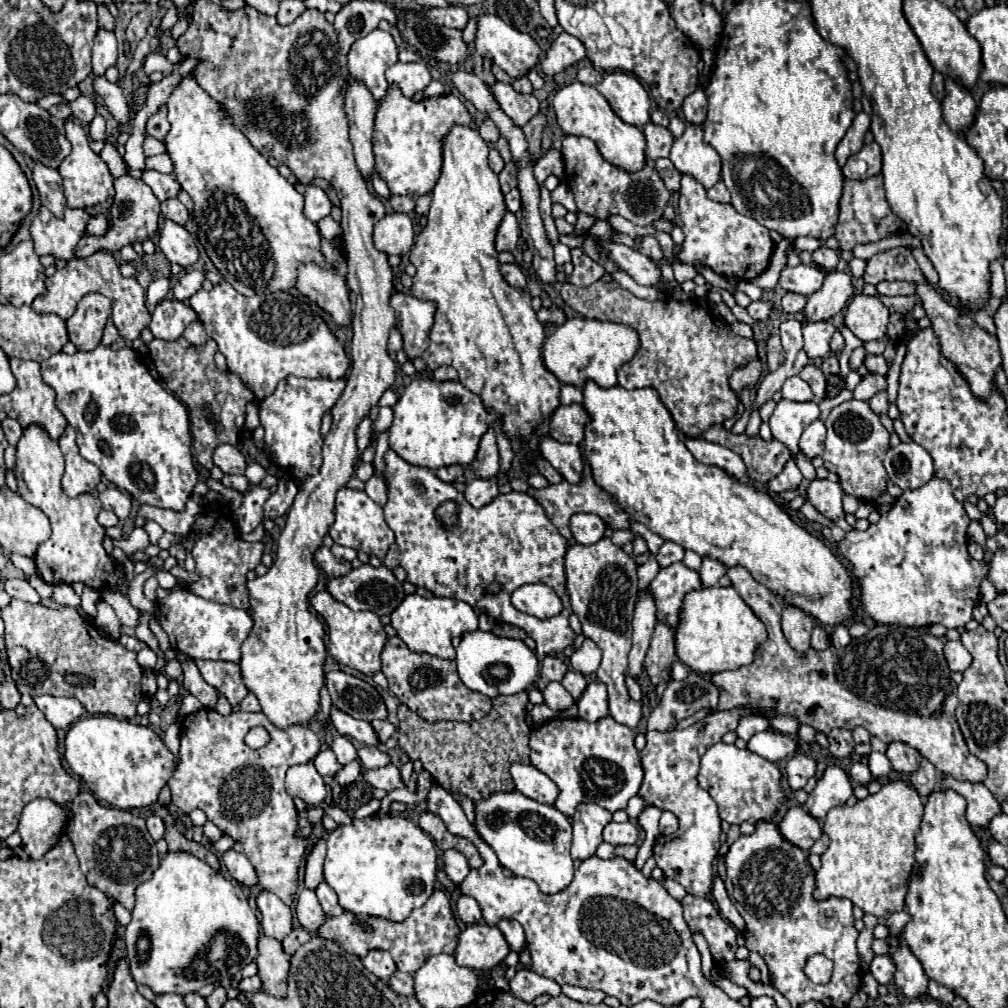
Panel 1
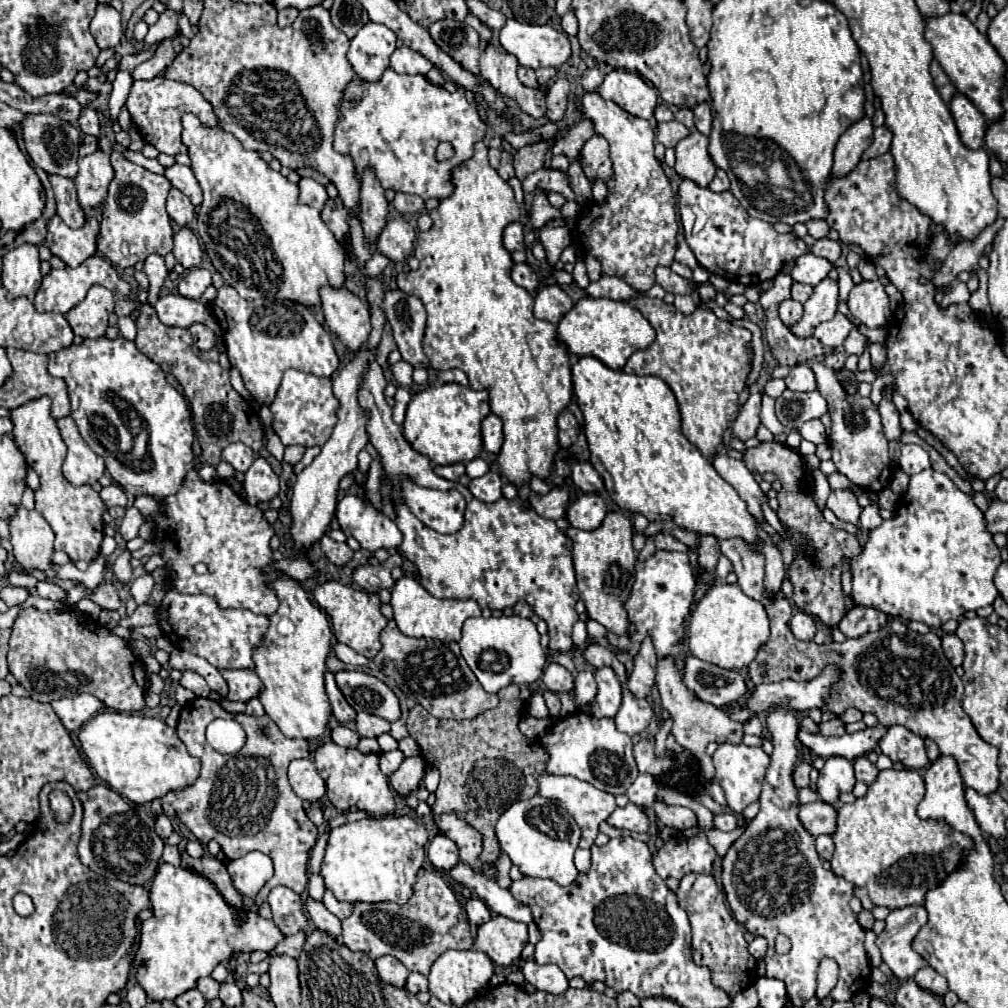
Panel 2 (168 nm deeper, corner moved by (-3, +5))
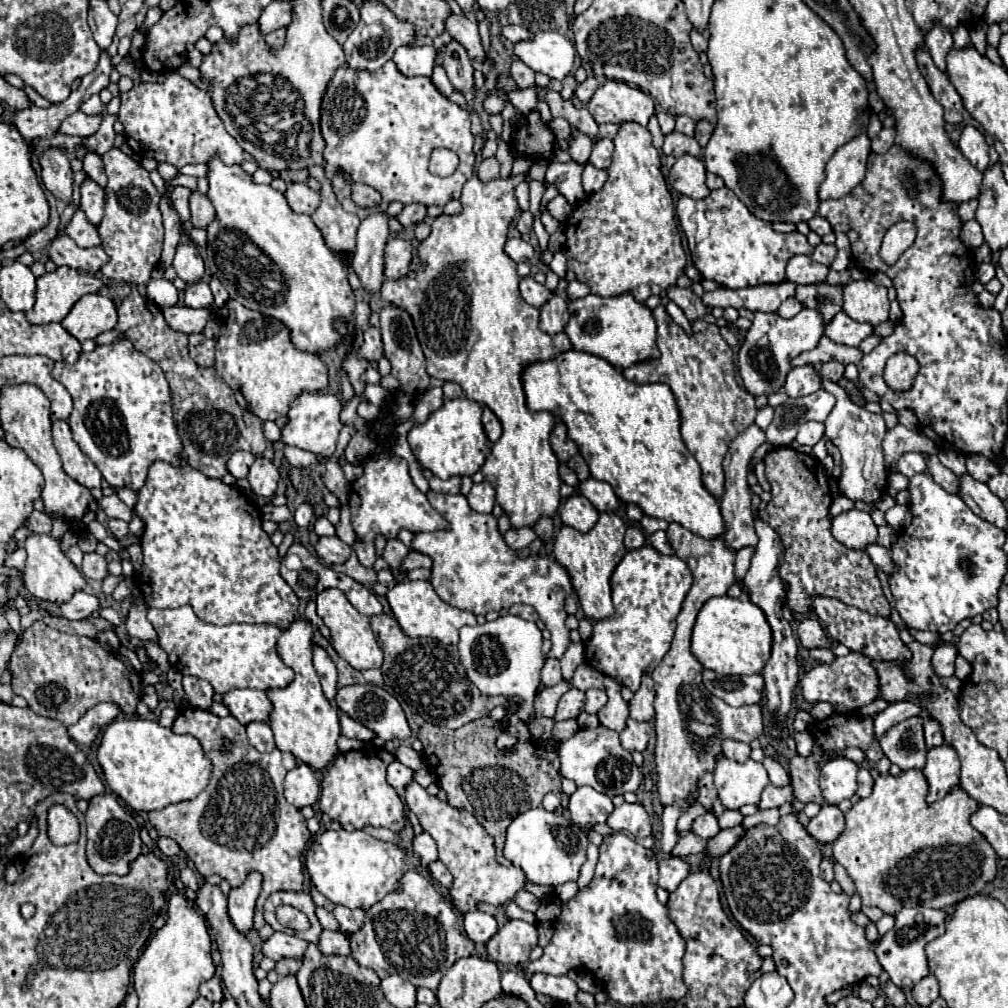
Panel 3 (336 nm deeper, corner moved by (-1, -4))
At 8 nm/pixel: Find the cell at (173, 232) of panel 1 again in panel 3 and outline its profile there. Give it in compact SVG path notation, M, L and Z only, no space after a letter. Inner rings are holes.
M193 243L177 247L173 267L185 283L197 283L197 281L201 281L201 277L205 273L203 259L201 259L201 255Z

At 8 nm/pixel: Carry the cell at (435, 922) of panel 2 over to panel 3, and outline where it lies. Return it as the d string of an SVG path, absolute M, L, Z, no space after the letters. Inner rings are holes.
M407 871L399 881L399 891L385 895L377 905L367 909L365 925L351 935L351 951L353 951L353 959L359 965L373 969L381 979L387 973L399 975L401 979L413 983L415 987L427 987L435 991L441 977L445 975L445 969L449 969L457 959L473 955L475 943L467 935L463 935L453 907L437 893L433 883L417 871Z

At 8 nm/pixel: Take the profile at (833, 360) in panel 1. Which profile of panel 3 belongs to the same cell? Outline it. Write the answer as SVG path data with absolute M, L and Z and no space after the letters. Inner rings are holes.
M829 361L829 363L823 363L821 367L821 377L823 379L831 379L831 381L839 381L843 377L843 371L845 371L845 365L841 365L839 361Z

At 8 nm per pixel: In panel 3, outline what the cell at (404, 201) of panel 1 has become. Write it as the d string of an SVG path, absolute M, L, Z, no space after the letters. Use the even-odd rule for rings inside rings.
M413 203L413 205L407 205L397 219L399 219L399 223L407 229L407 227L411 227L411 225L421 223L421 221L425 219L425 215L427 215L427 207Z

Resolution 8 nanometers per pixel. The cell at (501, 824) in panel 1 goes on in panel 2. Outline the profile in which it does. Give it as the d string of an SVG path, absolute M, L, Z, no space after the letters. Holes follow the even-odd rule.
M543 796L519 800L501 814L495 826L495 834L499 838L501 850L525 876L549 878L559 886L573 884L573 880L577 878L579 872L573 864L573 854L577 850L581 830L575 824L573 816L561 804Z

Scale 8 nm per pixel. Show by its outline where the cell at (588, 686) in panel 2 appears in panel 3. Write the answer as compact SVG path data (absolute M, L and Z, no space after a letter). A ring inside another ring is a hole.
M589 689L585 695L587 695L587 703L585 703L587 713L597 713L607 701L607 693L601 689Z

